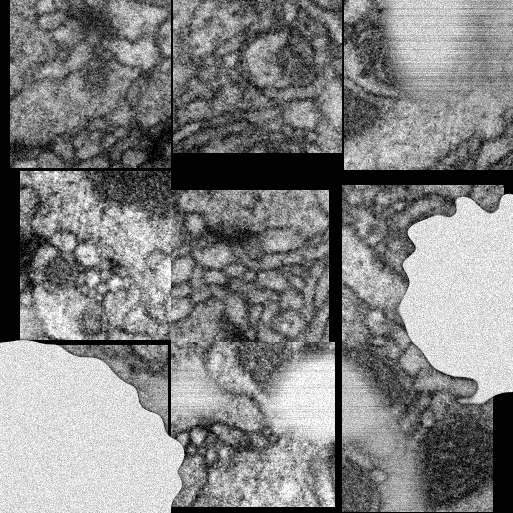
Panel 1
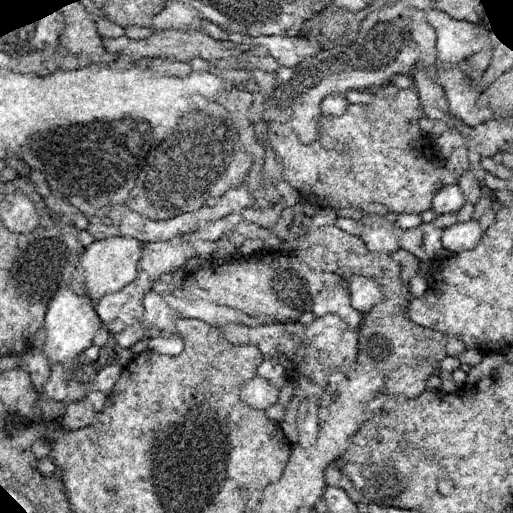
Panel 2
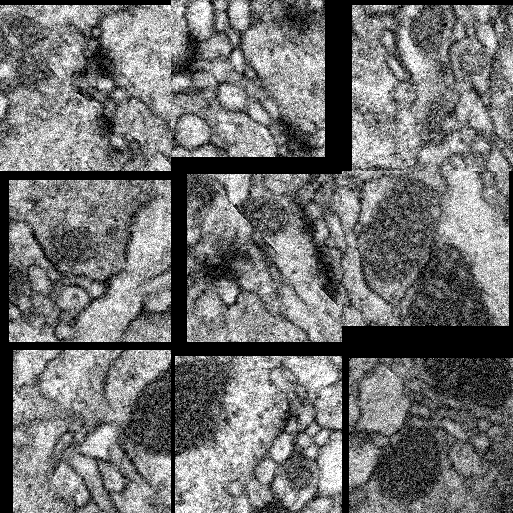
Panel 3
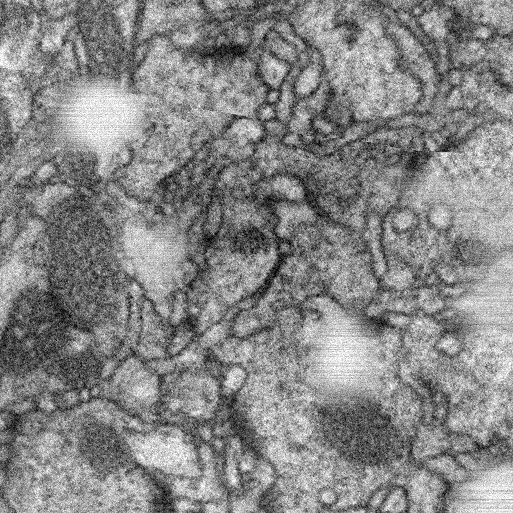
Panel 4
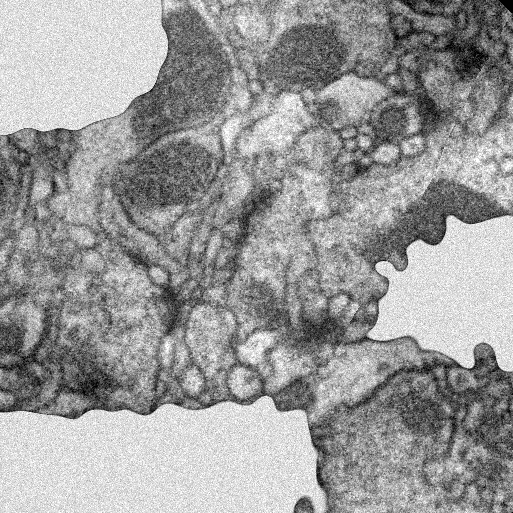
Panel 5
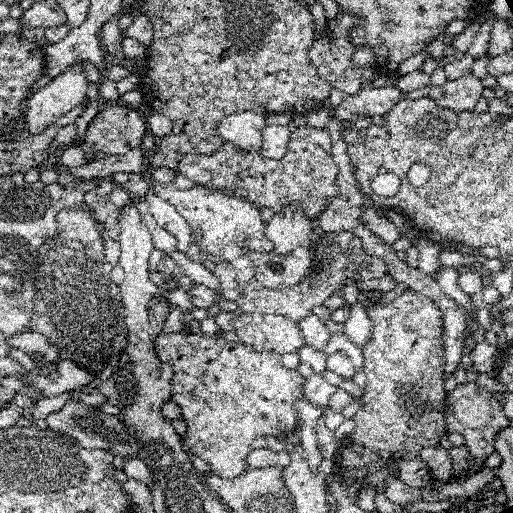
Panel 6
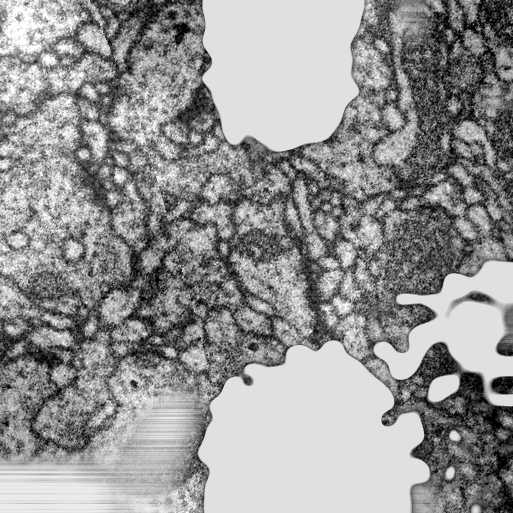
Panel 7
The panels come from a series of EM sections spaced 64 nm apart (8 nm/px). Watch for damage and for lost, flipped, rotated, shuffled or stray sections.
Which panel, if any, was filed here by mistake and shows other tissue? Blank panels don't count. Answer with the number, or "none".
none

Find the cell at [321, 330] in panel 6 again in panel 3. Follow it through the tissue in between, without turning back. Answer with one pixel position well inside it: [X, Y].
[217, 47]

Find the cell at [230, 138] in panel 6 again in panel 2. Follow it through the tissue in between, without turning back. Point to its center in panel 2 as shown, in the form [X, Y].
[259, 394]

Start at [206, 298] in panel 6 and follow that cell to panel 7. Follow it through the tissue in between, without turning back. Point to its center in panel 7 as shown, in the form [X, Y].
[326, 224]

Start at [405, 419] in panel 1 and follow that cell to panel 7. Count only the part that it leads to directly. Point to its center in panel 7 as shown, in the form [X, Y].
[454, 404]

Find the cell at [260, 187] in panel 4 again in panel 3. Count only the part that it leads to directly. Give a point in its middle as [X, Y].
[192, 132]

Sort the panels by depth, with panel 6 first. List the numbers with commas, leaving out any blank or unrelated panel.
6, 4, 7, 2, 3, 5, 1

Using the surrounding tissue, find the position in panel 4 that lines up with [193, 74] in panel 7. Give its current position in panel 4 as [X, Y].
[333, 74]

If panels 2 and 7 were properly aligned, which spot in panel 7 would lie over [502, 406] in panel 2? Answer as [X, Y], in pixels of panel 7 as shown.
[57, 150]

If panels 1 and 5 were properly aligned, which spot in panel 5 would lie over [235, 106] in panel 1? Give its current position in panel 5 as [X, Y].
[6, 269]

